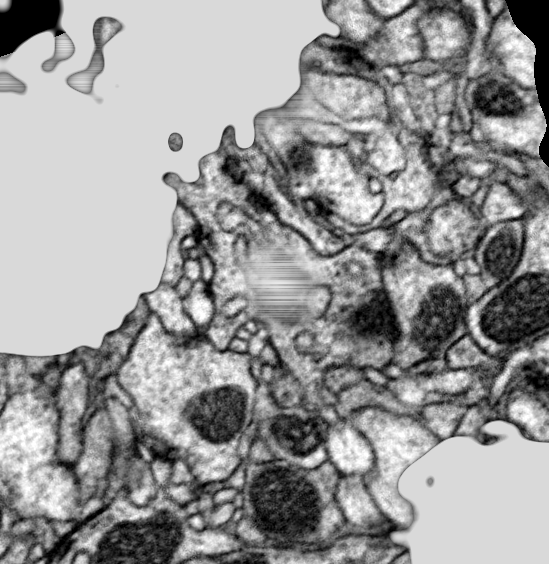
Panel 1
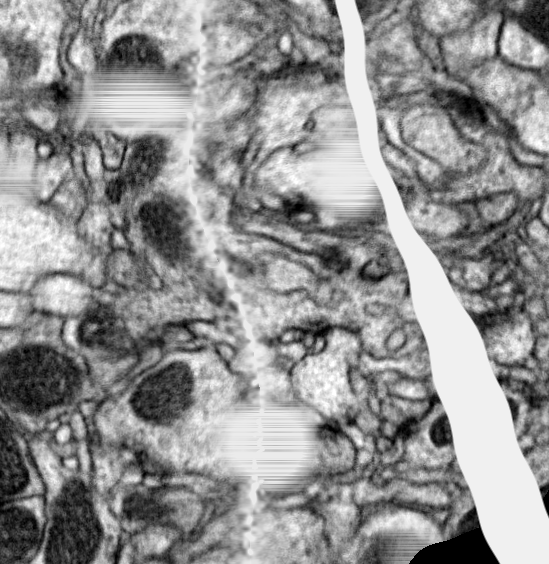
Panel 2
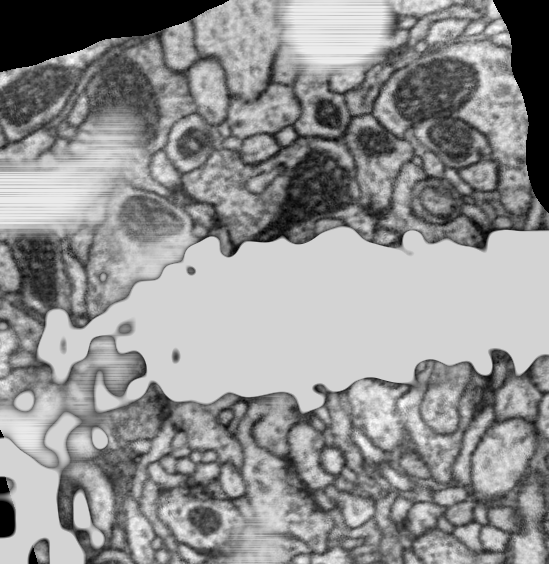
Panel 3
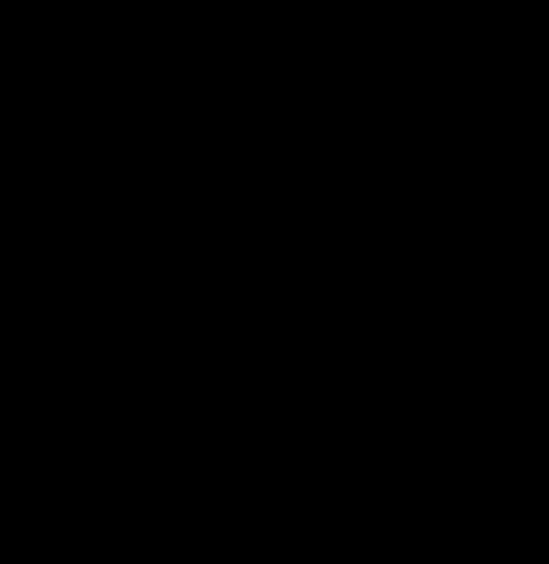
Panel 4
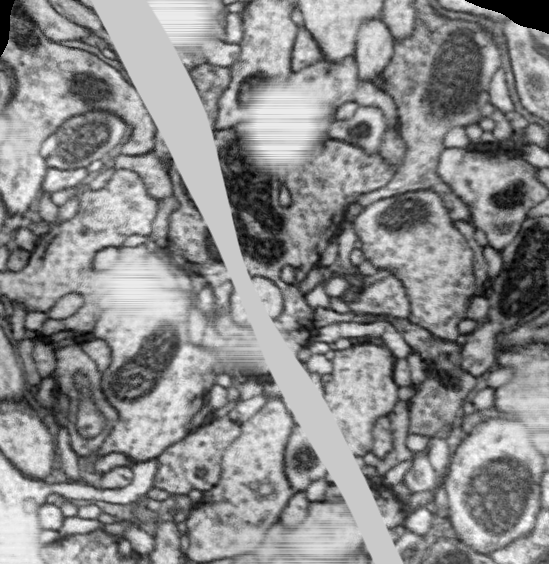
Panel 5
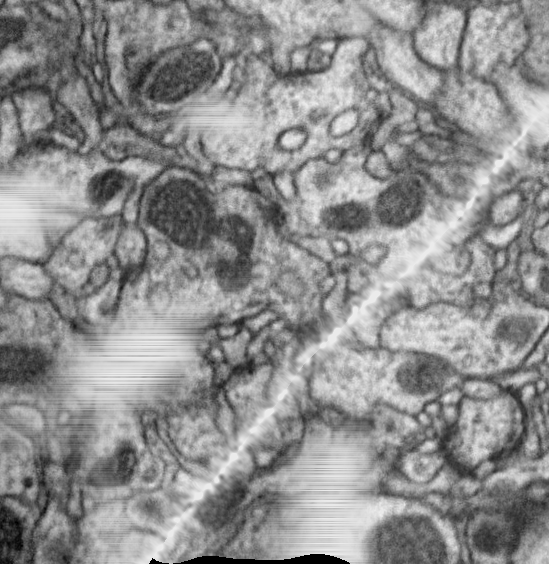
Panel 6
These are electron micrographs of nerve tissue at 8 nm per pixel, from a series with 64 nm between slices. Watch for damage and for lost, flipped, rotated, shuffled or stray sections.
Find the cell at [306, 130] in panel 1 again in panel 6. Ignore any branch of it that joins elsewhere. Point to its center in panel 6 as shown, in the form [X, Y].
[376, 165]

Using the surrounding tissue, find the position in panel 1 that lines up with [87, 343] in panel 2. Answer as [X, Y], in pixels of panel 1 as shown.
[297, 449]

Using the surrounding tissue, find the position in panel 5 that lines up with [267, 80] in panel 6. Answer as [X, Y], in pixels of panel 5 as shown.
[55, 218]

